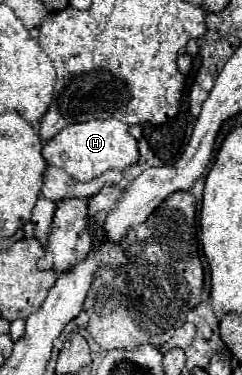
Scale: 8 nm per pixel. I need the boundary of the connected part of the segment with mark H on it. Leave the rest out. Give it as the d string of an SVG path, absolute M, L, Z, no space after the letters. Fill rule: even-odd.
M119 119L105 121L87 121L87 123L71 123L63 131L59 131L43 149L43 155L49 165L57 165L73 175L77 181L91 181L101 177L111 169L127 169L129 165L139 161L137 139L127 131L129 127Z

